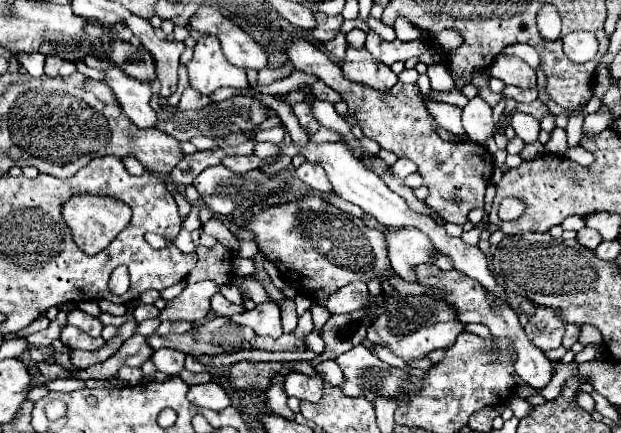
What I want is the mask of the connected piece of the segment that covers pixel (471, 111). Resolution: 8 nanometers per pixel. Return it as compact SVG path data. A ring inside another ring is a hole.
M472 98L464 110L462 110L462 124L468 134L468 138L476 144L482 144L486 138L494 136L494 120L492 120L492 108L480 98Z

